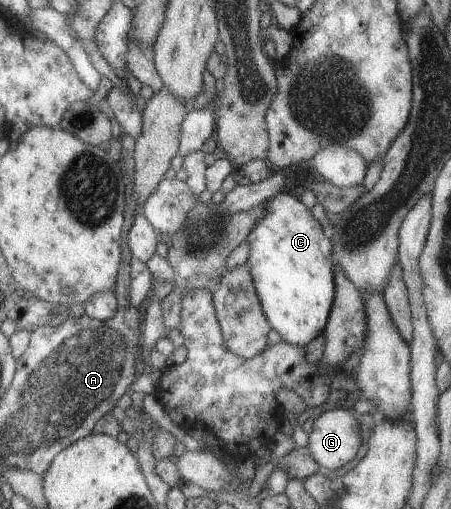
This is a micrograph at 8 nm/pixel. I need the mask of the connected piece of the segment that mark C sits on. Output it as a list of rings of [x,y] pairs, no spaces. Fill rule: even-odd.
[[[275,192],[263,200],[264,214],[246,233],[243,243],[250,246],[244,263],[267,321],[287,343],[305,347],[319,332],[324,331],[333,301],[332,243],[328,232],[297,198],[289,193]]]

